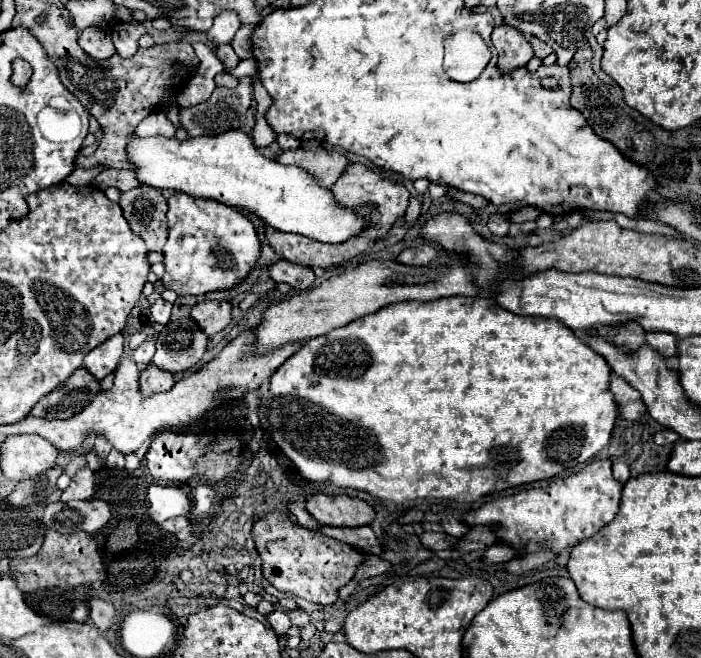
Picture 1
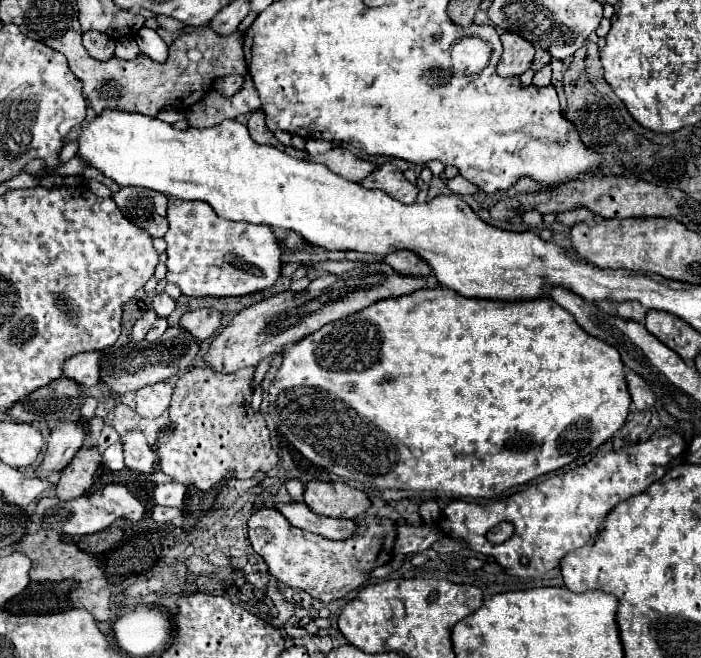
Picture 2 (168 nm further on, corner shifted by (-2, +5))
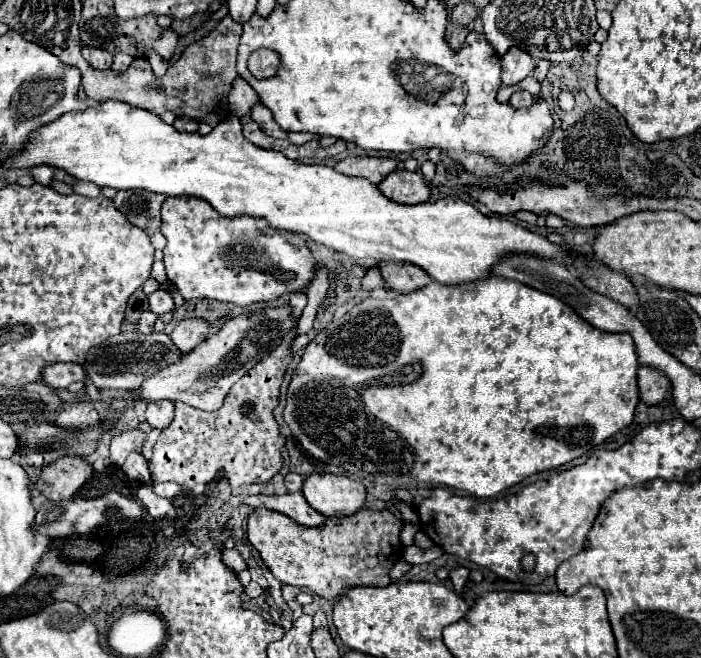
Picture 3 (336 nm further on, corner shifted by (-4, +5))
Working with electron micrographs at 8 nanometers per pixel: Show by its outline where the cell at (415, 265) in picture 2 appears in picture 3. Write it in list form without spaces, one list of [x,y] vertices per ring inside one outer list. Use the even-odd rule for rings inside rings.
[[[380,262],[380,272],[386,282],[386,290],[394,290],[400,294],[416,292],[432,282],[432,278],[410,262]]]

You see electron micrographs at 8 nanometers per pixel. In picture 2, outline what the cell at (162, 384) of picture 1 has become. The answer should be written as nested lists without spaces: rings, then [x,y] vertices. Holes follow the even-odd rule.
[[[170,382],[148,384],[136,392],[136,412],[142,418],[156,418],[160,416],[172,398],[174,386]]]

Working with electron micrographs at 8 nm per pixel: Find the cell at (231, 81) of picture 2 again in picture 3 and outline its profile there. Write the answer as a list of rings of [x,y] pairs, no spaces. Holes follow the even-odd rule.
[[[236,78],[236,80],[234,80],[234,86],[232,86],[232,90],[230,90],[230,96],[228,96],[228,104],[230,104],[232,114],[238,116],[238,118],[242,118],[242,116],[250,114],[250,108],[252,108],[256,102],[260,102],[260,100],[258,100],[254,88],[250,88],[246,80]]]

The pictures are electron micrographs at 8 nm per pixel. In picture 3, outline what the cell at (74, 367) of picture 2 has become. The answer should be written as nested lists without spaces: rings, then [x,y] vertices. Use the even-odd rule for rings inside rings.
[[[50,364],[48,368],[44,368],[44,384],[48,384],[50,388],[58,390],[58,388],[68,388],[72,382],[78,382],[78,380],[84,380],[86,374],[84,374],[84,368],[80,364]]]

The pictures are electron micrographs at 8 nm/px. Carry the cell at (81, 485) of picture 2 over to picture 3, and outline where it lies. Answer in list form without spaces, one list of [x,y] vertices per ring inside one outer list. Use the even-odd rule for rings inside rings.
[[[64,456],[40,472],[34,488],[48,500],[66,500],[92,476],[92,472],[92,466],[82,458]]]

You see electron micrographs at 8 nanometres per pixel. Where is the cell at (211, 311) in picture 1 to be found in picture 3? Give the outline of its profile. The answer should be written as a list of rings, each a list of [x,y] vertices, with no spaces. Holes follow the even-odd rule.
[[[202,318],[182,320],[170,334],[170,340],[178,346],[182,354],[188,354],[192,348],[196,348],[206,338],[208,338],[208,322]]]

